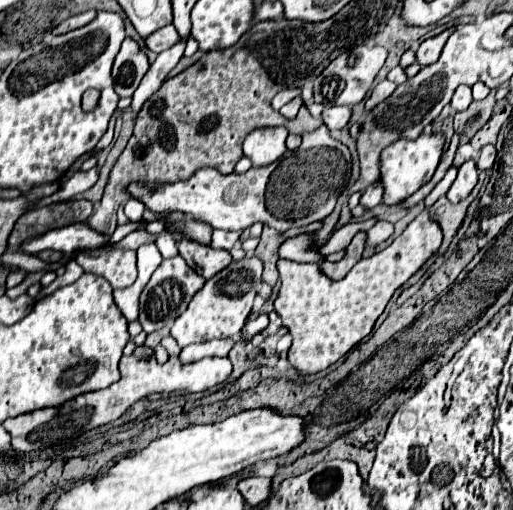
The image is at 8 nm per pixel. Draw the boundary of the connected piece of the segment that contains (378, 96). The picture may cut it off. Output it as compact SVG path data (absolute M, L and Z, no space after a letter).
M382 81L382 83L378 83L376 87L374 87L374 91L372 91L372 95L368 97L368 101L366 101L366 111L372 111L378 103L382 103L384 99L388 99L392 93L394 93L394 89L396 89L396 83L392 83L392 81Z

